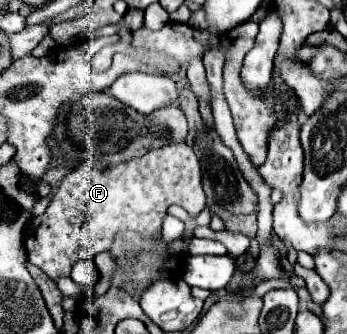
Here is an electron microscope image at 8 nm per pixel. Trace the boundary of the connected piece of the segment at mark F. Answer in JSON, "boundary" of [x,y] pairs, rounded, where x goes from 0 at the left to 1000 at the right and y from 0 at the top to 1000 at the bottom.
{"boundary":[[[536,428],[432,446],[409,470],[386,470],[375,482],[329,494],[323,506],[277,506],[271,488],[254,482],[179,536],[179,554],[167,578],[150,590],[121,656],[104,650],[86,662],[81,698],[69,710],[81,781],[115,799],[144,835],[179,823],[196,829],[207,787],[219,787],[225,775],[271,775],[271,763],[311,751],[329,698],[340,692],[386,686],[398,698],[455,698],[467,686],[467,656],[478,644],[478,626],[501,608],[524,614],[553,644],[553,656],[565,656],[576,632],[594,620],[588,572],[576,554],[576,488],[553,440],[542,440]]]}

